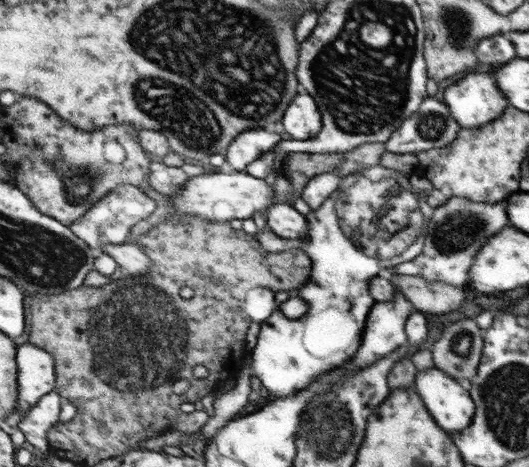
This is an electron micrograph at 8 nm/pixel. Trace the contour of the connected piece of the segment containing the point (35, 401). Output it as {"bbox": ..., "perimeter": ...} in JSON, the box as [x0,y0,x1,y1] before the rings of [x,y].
{"bbox":[17,344,58,413],"perimeter":[[[37,344],[19,349],[19,407],[17,413],[30,411],[58,387],[55,357]]]}

